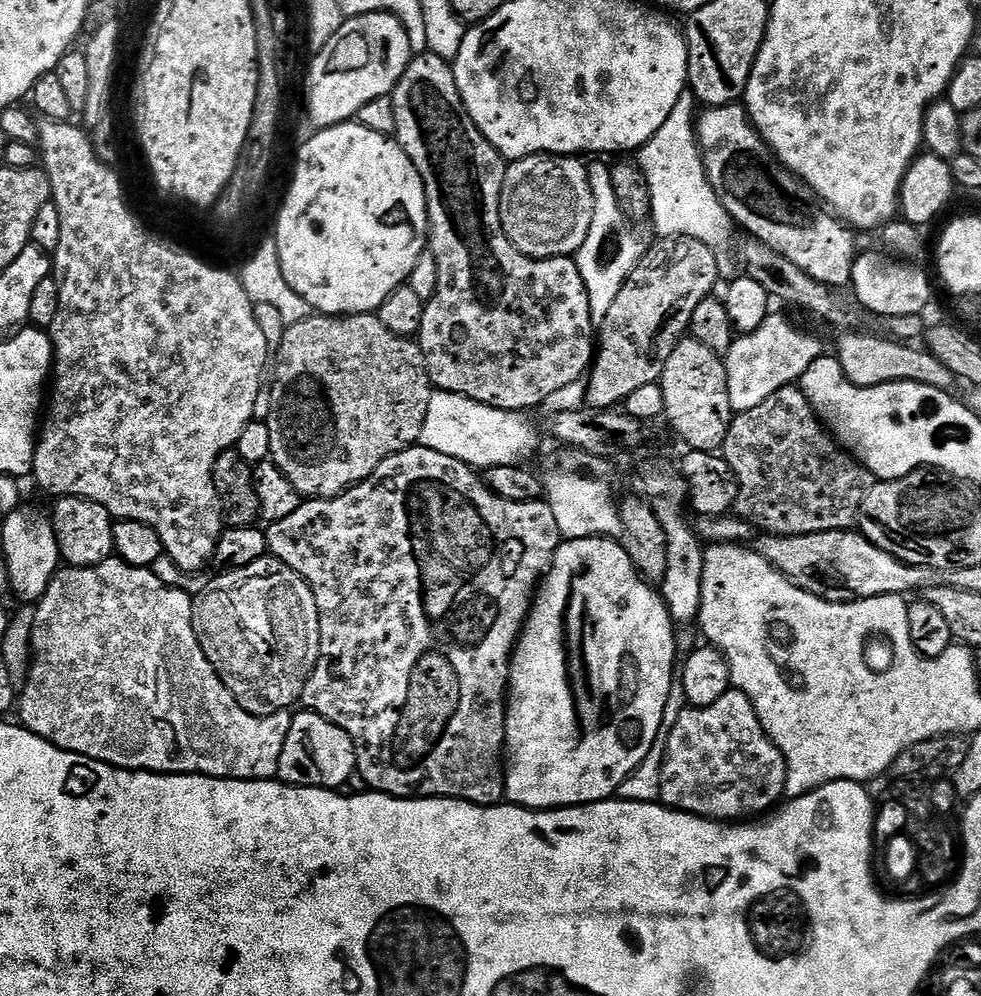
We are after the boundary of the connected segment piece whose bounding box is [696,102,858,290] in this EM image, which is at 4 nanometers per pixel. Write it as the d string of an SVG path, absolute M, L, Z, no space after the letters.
M743 103L723 104L717 108L705 107L696 122L696 136L700 141L700 153L704 155L704 169L710 186L718 194L722 206L731 214L733 221L745 228L753 240L760 240L770 250L782 254L798 270L810 274L823 284L831 284L837 290L851 285L854 262L858 255L857 233L839 216L822 203L819 196L804 180L800 180L772 153L772 148L760 137L760 131L752 125L748 110Z

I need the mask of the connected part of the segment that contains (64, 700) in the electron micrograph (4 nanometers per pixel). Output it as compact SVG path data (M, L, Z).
M109 558L95 564L92 568L74 568L65 567L63 570L57 571L53 576L50 586L40 597L35 605L36 617L34 618L34 630L32 631L32 666L28 669L28 679L22 685L22 691L18 696L18 713L20 712L19 723L25 728L29 728L34 734L38 734L44 740L50 741L54 746L58 746L67 752L74 754L82 754L91 760L97 760L103 764L113 764L116 768L127 768L129 770L139 770L142 772L163 772L165 774L195 774L197 776L217 776L219 780L271 780L278 773L278 762L282 758L282 746L286 746L286 734L290 734L290 722L293 718L291 711L285 710L275 712L269 716L255 716L246 710L242 710L242 706L238 706L238 702L234 698L234 694L222 682L222 678L218 678L218 674L214 670L214 666L210 666L210 662L206 658L206 654L202 650L202 646L196 637L194 630L194 622L192 621L192 601L193 597L187 596L182 590L171 588L161 582L152 572L151 568L135 568L130 566L124 560L119 558Z

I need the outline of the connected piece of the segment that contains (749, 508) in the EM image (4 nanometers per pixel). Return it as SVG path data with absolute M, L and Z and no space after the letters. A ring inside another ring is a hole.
M799 386L770 394L754 410L735 413L722 455L740 483L735 515L769 536L851 529L874 483L872 473L824 427Z

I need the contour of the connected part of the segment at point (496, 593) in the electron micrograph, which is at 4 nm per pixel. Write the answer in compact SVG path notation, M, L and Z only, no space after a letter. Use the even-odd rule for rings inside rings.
M413 446L405 452L399 452L383 460L378 466L378 470L374 470L372 476L367 476L363 482L354 488L349 488L341 496L333 496L331 500L305 499L301 503L300 508L294 510L294 514L290 514L290 518L279 520L276 524L268 524L266 535L268 538L268 552L275 556L276 559L281 560L286 566L290 566L290 570L298 573L312 587L312 592L316 595L316 605L318 606L318 614L320 615L320 656L317 658L314 670L304 687L302 697L303 707L309 712L318 713L322 718L329 720L334 726L346 730L346 734L350 734L350 738L356 743L356 772L358 776L361 776L368 783L367 787L374 792L385 792L387 796L399 796L401 798L469 800L472 804L482 804L485 806L501 803L505 799L502 753L504 752L504 713L508 698L508 675L512 669L512 654L517 640L520 639L520 633L528 619L528 613L534 603L534 593L537 591L542 577L548 571L552 558L556 554L556 549L562 543L562 537L558 530L558 522L554 522L554 510L550 510L547 502L543 499L531 500L530 502L510 502L506 498L498 498L498 494L490 491L483 479L471 467L459 461L458 458L448 457L446 454L440 454L436 450ZM452 656L458 660L458 664L452 664ZM452 668L462 668L462 678L464 678L464 686L460 686L460 688L464 688L464 692L458 698L460 710L454 710L454 712L468 712L468 714L452 714Z

